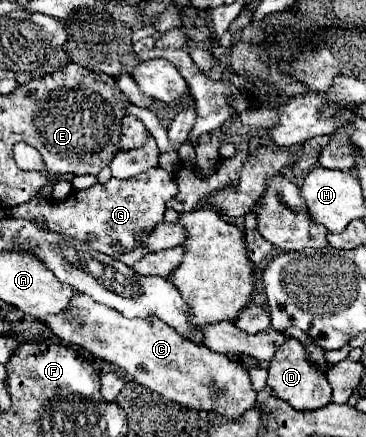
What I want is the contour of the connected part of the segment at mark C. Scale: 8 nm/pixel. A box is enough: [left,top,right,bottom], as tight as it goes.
[45,294,257,420]

